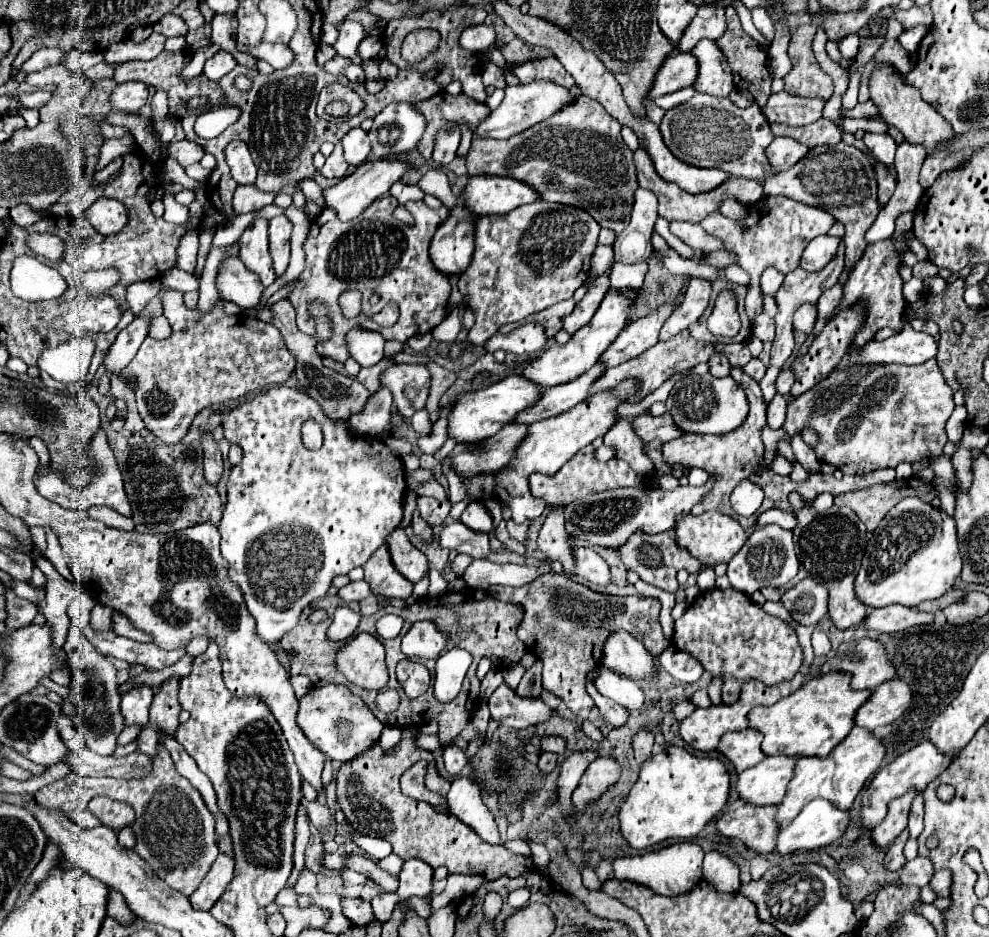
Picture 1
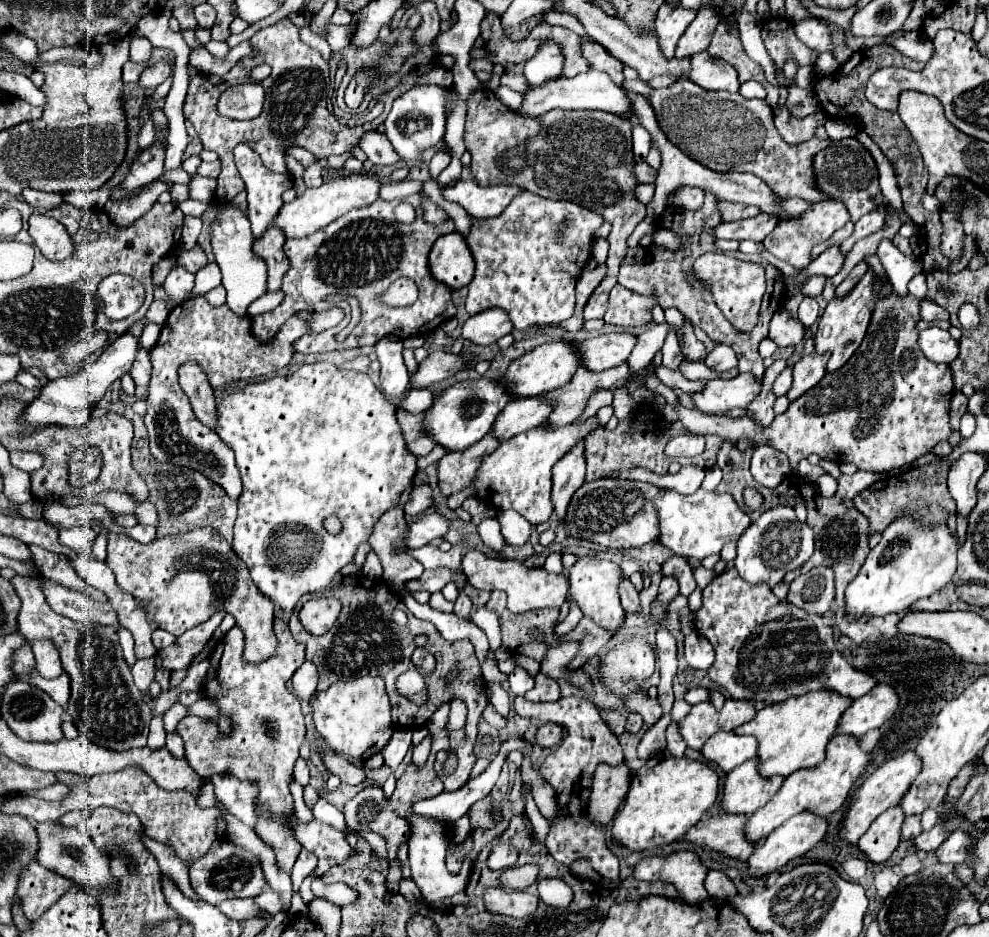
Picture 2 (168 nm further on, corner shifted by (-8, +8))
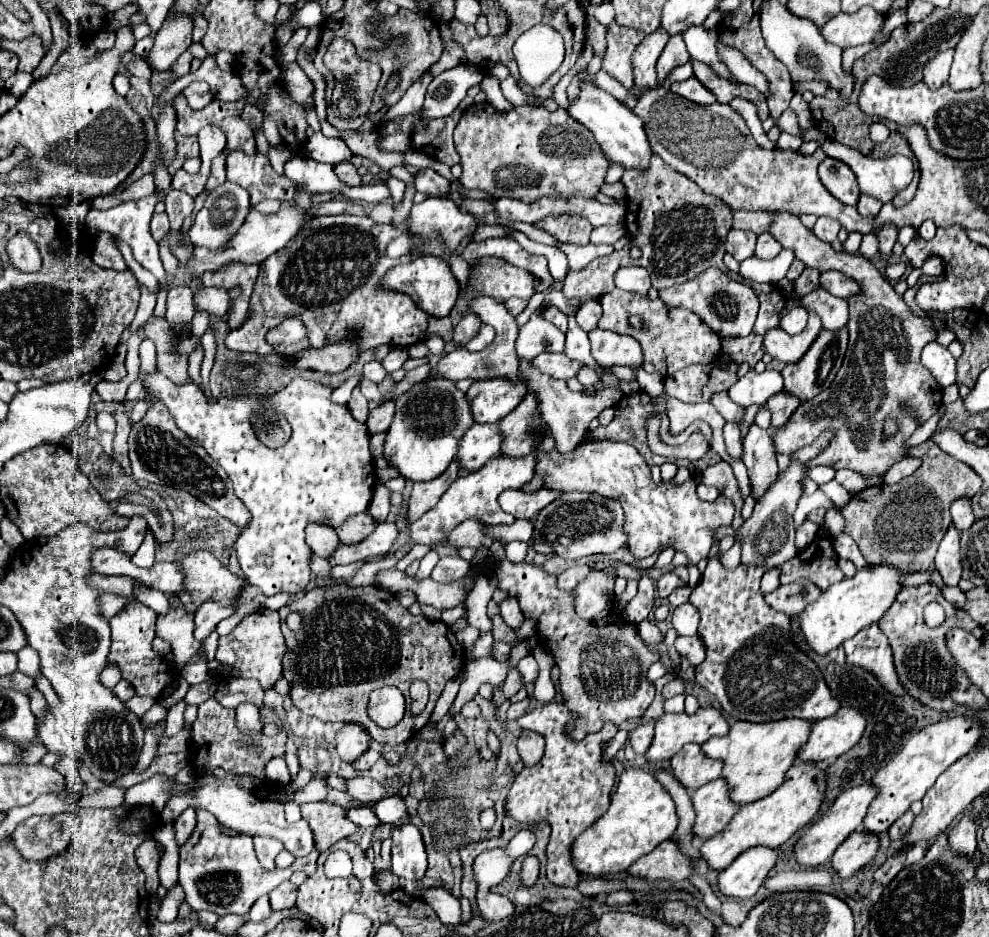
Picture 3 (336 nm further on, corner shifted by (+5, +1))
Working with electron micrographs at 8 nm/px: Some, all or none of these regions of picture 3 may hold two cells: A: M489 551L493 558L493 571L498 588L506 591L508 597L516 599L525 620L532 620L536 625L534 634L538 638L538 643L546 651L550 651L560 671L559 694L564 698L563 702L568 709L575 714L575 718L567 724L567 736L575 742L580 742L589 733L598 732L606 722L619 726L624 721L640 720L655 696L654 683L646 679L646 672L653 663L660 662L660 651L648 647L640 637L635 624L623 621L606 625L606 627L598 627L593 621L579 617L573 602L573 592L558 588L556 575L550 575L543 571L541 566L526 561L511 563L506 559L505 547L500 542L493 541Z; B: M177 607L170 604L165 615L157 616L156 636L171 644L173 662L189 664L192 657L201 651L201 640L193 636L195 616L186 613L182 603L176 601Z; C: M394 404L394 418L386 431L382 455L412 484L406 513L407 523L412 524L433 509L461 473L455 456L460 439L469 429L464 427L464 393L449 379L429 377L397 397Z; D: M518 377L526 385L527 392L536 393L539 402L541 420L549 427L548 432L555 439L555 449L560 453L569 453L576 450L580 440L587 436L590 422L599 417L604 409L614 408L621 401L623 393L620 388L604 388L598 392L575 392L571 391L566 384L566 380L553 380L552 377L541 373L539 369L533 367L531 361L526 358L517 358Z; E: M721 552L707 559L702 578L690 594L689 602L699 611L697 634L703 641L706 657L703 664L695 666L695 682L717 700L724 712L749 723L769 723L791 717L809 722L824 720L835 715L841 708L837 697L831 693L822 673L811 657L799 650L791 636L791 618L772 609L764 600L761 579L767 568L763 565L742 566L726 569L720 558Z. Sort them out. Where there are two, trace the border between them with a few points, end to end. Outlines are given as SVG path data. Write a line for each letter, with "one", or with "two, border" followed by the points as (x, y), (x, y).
A: one
B: one
C: two, border (454, 460), (432, 480), (413, 481), (410, 483)
D: one
E: one

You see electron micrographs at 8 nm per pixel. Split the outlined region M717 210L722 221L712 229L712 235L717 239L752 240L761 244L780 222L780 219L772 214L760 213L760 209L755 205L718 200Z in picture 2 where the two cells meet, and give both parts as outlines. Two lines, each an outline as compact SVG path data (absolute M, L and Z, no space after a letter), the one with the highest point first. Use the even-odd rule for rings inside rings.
M726 200L717 201L717 210L719 211L722 222L734 222L744 218L750 218L760 213L760 209L755 205L746 205Z
M759 213L734 222L722 222L712 229L712 235L726 240L752 240L761 244L767 234L774 230L780 219L772 214Z

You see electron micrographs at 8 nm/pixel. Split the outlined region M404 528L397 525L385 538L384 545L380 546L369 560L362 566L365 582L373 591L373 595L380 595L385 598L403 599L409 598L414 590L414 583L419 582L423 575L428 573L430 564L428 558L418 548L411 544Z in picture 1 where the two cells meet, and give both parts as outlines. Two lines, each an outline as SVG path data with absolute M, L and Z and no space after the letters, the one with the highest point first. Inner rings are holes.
M397 525L385 538L384 545L387 546L391 562L401 577L417 583L423 578L423 575L428 573L430 564L423 552L411 544L403 529L401 525Z
M382 545L373 552L369 560L362 566L365 582L373 591L373 595L385 598L409 598L414 590L414 583L401 577L391 562L386 545Z

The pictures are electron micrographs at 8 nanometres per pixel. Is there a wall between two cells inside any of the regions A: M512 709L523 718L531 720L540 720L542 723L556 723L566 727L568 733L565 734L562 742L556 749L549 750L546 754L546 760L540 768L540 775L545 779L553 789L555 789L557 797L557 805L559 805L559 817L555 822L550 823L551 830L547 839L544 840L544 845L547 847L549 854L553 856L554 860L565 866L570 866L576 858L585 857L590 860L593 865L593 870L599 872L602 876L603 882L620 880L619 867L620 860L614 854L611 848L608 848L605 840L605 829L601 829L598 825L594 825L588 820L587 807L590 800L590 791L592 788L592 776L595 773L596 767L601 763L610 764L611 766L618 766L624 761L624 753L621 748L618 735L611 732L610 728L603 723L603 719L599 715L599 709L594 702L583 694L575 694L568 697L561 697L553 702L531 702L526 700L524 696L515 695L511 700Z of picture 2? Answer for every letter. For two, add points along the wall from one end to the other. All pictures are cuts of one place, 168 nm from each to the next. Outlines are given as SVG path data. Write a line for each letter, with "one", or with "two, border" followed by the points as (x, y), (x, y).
A: one

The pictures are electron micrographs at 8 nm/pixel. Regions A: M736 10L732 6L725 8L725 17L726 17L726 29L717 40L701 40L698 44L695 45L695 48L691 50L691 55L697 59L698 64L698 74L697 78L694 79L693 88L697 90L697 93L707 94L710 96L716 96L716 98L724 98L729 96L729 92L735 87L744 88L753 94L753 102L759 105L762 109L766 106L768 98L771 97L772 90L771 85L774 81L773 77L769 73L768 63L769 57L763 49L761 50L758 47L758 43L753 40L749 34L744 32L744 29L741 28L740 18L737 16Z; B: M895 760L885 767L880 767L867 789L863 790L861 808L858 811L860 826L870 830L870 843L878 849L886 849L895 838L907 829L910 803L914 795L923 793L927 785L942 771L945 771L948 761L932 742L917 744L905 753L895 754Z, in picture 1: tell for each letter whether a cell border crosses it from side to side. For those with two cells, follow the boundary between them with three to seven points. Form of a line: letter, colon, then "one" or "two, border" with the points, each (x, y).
A: two, border (715, 41), (717, 48), (724, 55), (736, 86)
B: two, border (918, 792), (910, 789), (895, 797), (887, 805), (881, 821), (869, 829)

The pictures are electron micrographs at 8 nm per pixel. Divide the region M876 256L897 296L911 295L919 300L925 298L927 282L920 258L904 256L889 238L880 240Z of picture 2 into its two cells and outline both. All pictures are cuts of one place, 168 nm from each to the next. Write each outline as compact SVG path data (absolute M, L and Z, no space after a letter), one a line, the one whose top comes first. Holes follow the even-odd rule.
M889 238L880 240L876 256L891 281L893 292L899 297L908 296L908 282L915 274L923 272L921 259L904 256Z
M920 272L919 274L915 274L911 278L911 281L908 282L908 295L923 300L927 294L927 282L925 280L925 273Z

